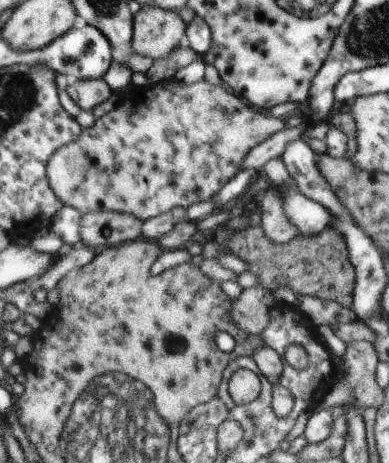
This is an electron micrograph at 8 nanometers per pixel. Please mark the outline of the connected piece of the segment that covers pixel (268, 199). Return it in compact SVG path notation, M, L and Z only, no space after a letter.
M272 187L265 188L266 193L261 200L262 232L273 244L287 244L297 235L296 228L283 214L280 193Z

